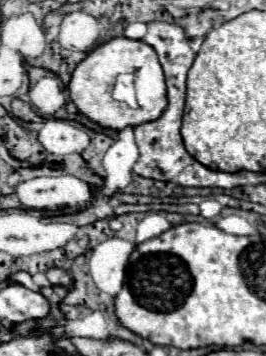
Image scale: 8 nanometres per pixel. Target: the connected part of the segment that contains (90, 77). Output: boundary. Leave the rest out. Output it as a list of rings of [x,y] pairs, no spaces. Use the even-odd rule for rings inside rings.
[[[117,37],[117,39],[103,43],[101,47],[95,47],[73,71],[67,91],[69,91],[69,99],[75,103],[79,113],[89,117],[99,127],[113,129],[113,131],[121,131],[125,127],[137,127],[143,123],[157,121],[163,115],[163,111],[167,109],[167,85],[165,85],[165,77],[163,77],[163,69],[159,65],[157,53],[147,43],[125,39],[125,37]],[[147,61],[149,61],[149,89],[143,87],[143,91],[141,91],[141,99],[139,99],[141,107],[129,109],[125,103],[119,103],[111,97],[115,77],[119,73],[127,73],[129,67],[141,69]]]

